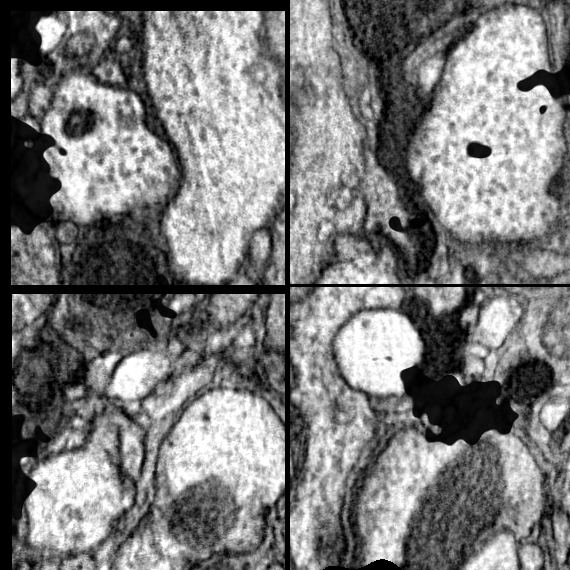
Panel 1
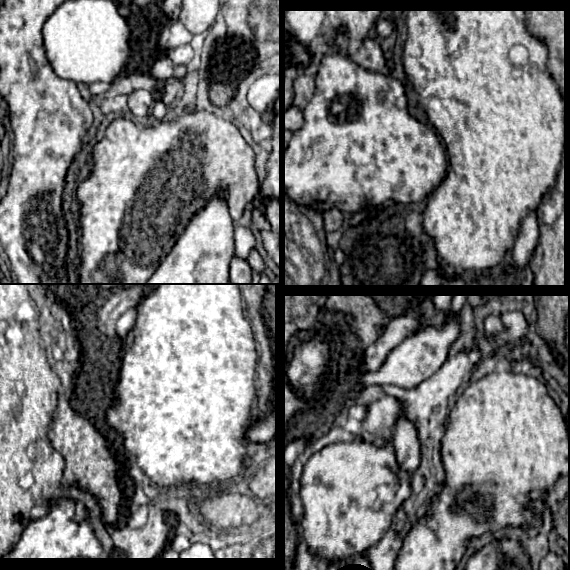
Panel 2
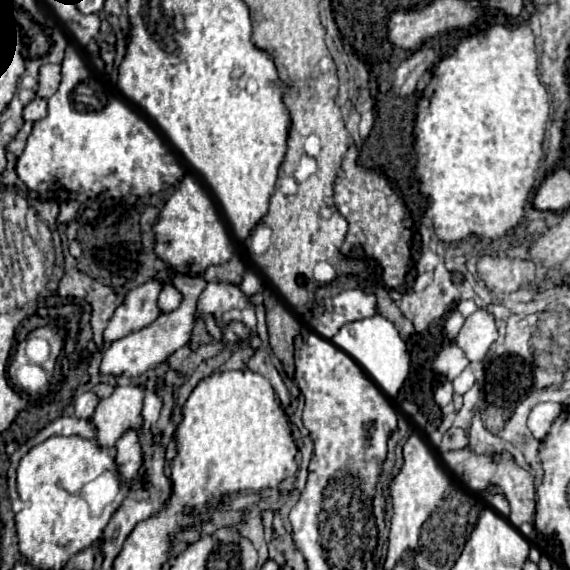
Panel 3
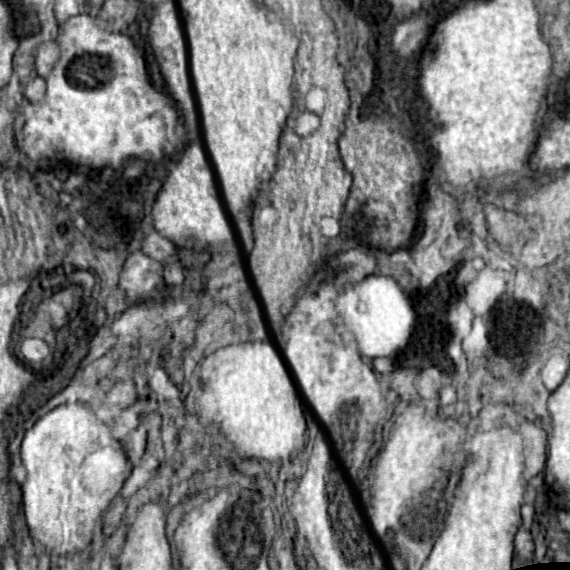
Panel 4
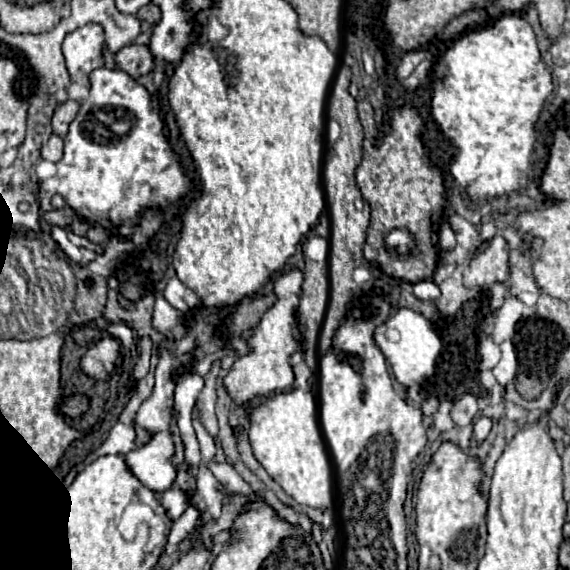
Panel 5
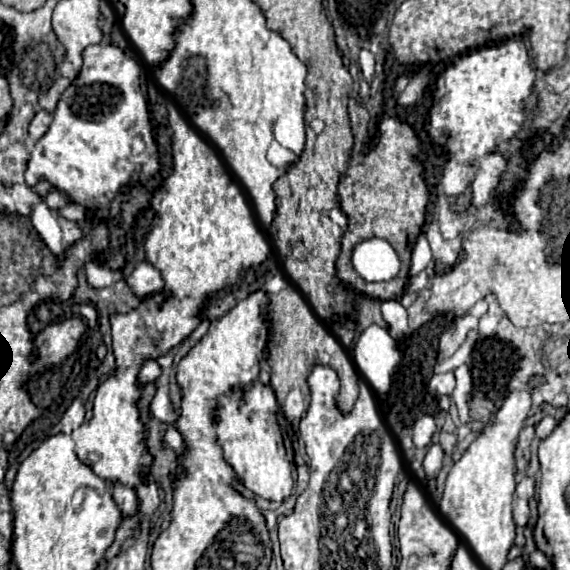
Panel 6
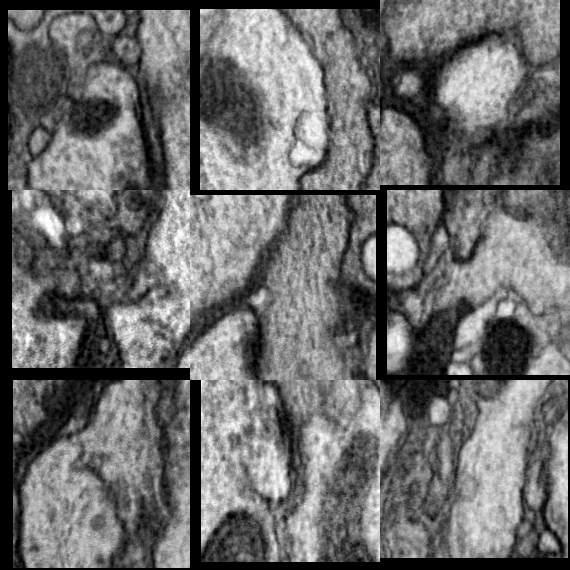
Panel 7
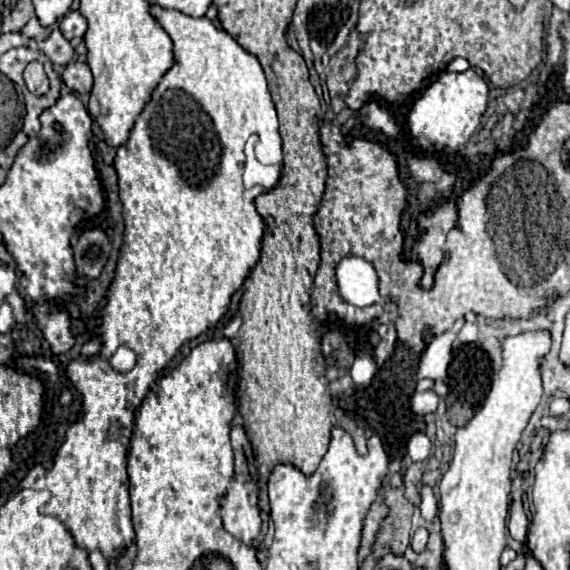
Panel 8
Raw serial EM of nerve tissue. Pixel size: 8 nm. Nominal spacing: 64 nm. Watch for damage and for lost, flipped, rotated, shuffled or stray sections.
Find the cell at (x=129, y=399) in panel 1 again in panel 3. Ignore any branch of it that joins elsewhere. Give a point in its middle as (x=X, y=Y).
(x=132, y=356)

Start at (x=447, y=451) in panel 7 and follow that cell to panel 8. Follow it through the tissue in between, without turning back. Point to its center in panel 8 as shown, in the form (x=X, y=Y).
(x=429, y=508)

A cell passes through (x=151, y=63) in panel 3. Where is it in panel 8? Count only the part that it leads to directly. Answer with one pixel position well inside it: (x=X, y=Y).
(x=193, y=233)

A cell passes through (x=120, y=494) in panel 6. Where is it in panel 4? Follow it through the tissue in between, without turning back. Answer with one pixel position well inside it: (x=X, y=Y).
(x=134, y=442)

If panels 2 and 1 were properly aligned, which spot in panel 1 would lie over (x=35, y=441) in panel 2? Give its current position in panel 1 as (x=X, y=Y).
(x=338, y=188)

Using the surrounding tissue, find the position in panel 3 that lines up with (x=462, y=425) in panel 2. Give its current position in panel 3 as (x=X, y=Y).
(x=185, y=421)

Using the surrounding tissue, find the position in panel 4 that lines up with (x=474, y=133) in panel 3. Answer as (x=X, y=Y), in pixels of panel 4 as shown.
(x=478, y=88)

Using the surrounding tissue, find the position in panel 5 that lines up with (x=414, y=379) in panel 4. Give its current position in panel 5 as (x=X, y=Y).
(x=447, y=406)

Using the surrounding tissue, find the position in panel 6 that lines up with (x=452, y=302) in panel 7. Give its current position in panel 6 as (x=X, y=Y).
(x=434, y=315)

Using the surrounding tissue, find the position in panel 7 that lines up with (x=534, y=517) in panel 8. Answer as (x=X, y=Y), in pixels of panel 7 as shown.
(x=552, y=489)

